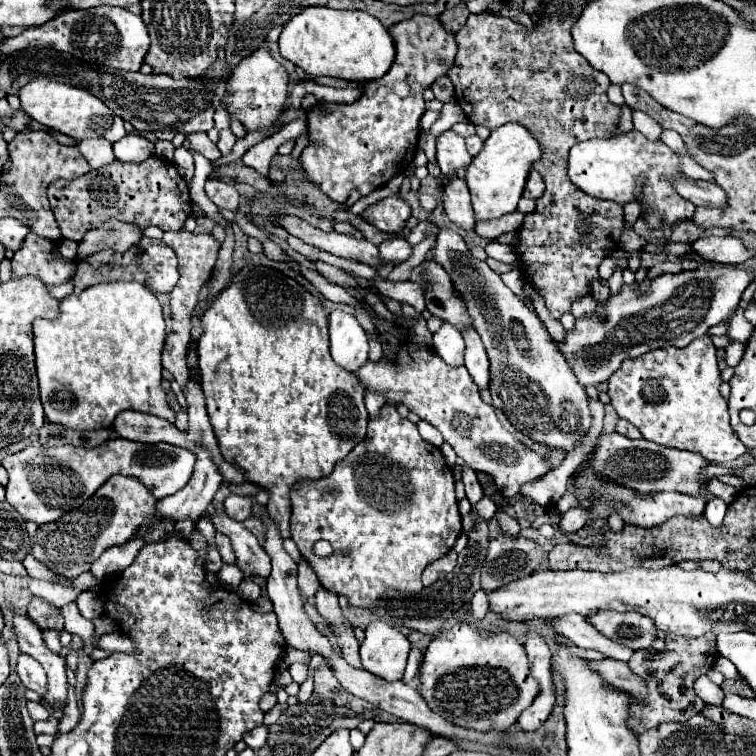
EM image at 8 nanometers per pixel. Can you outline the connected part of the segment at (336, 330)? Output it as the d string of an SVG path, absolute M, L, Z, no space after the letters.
M332 311L328 317L330 325L330 353L332 359L350 373L368 361L368 337L356 317L346 311Z

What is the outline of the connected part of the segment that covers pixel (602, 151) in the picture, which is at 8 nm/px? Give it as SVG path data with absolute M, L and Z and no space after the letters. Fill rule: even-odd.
M634 129L630 133L622 133L612 139L588 139L574 145L568 157L568 177L582 193L598 199L610 199L622 205L628 201L638 201L640 205L648 203L652 207L650 213L644 211L642 207L642 215L646 217L646 223L650 227L662 227L662 225L672 227L680 219L692 217L696 209L686 199L680 199L680 195L676 195L670 183L672 175L682 173L678 163L680 161L670 147L666 147L662 141L648 141L640 131ZM638 175L646 177L642 183L640 199L634 197Z

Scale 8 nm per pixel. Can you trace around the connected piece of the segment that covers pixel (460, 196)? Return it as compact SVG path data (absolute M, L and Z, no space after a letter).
M450 179L444 183L444 193L442 193L442 205L444 213L452 223L458 227L472 231L476 225L476 219L472 215L472 205L470 205L470 193L466 187L464 179Z

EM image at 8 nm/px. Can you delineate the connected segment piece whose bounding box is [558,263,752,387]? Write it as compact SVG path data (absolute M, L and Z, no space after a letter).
M704 263L694 271L624 285L618 295L608 299L604 321L600 321L600 313L578 319L576 329L566 333L566 343L558 343L558 347L568 357L580 385L598 385L616 373L628 357L666 345L686 347L696 337L706 335L712 325L718 325L734 311L750 281L752 273L746 269Z

